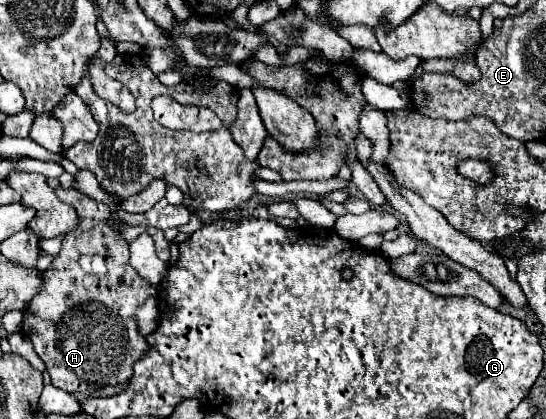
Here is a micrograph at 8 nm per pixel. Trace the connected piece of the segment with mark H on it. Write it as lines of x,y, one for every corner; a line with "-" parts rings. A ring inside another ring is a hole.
55,188
55,194
61,202
77,210
79,226
67,234
59,256
45,270
41,292
23,312
21,332
33,342
35,352
47,364
47,372
51,376
53,386
71,394
95,394
103,386
127,384
131,380
133,364
147,350
147,342
137,332
133,314
149,296
155,296
157,290
151,288
151,284
147,284
147,280
143,280
143,276
139,276
131,268
129,244
115,228
107,226
109,210
103,203
63,188

